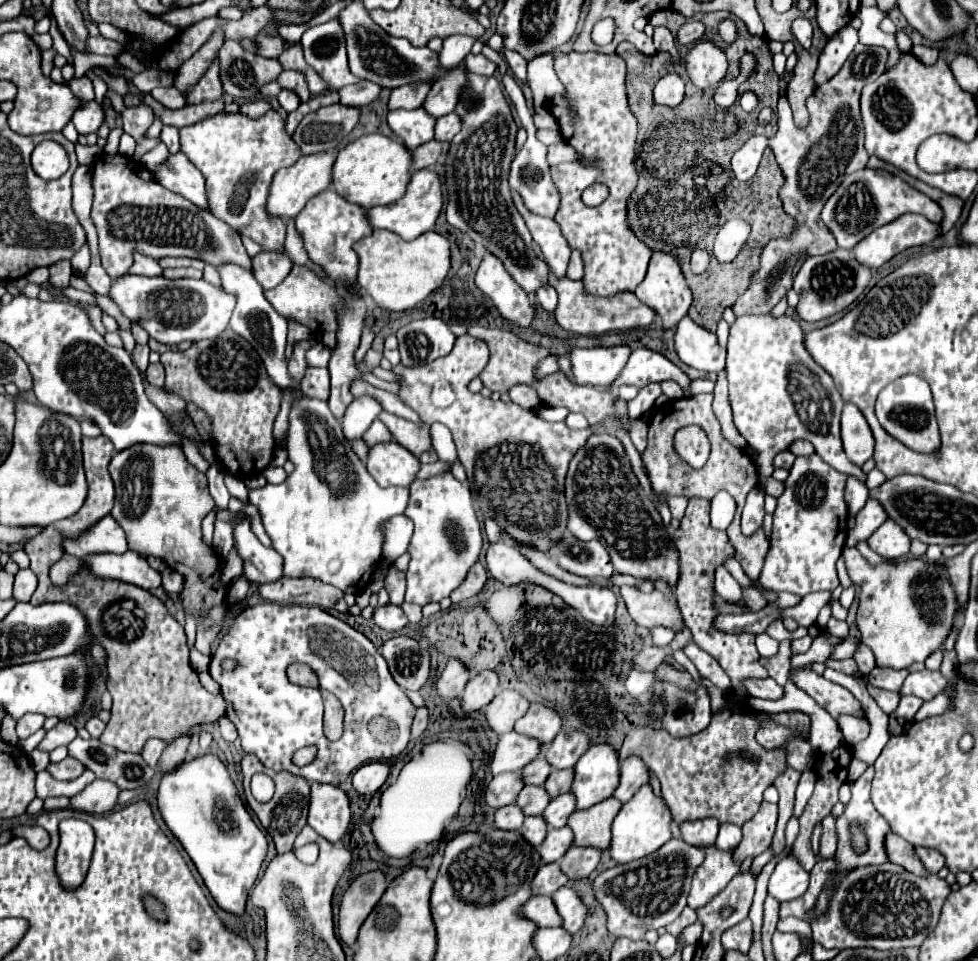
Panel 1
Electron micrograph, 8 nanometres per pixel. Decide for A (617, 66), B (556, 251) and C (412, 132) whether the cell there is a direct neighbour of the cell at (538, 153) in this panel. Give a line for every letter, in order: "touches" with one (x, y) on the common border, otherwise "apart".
A: touches (556, 189)
B: touches (527, 207)
C: apart

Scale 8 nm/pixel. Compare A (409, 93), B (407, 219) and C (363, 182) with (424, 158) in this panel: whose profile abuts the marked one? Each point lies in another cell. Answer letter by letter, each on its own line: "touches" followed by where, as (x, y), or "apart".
A: apart
B: touches (421, 168)
C: touches (411, 163)

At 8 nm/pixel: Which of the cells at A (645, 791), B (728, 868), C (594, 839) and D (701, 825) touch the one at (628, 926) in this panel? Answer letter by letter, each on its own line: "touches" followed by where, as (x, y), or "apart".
A: touches (645, 855)
B: touches (694, 872)
C: apart
D: touches (688, 842)

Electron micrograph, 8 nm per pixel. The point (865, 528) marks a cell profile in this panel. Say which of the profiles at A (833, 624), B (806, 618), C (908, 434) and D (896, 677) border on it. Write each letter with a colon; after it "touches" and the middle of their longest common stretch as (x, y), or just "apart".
A: apart
B: touches (845, 538)
C: apart
D: apart

